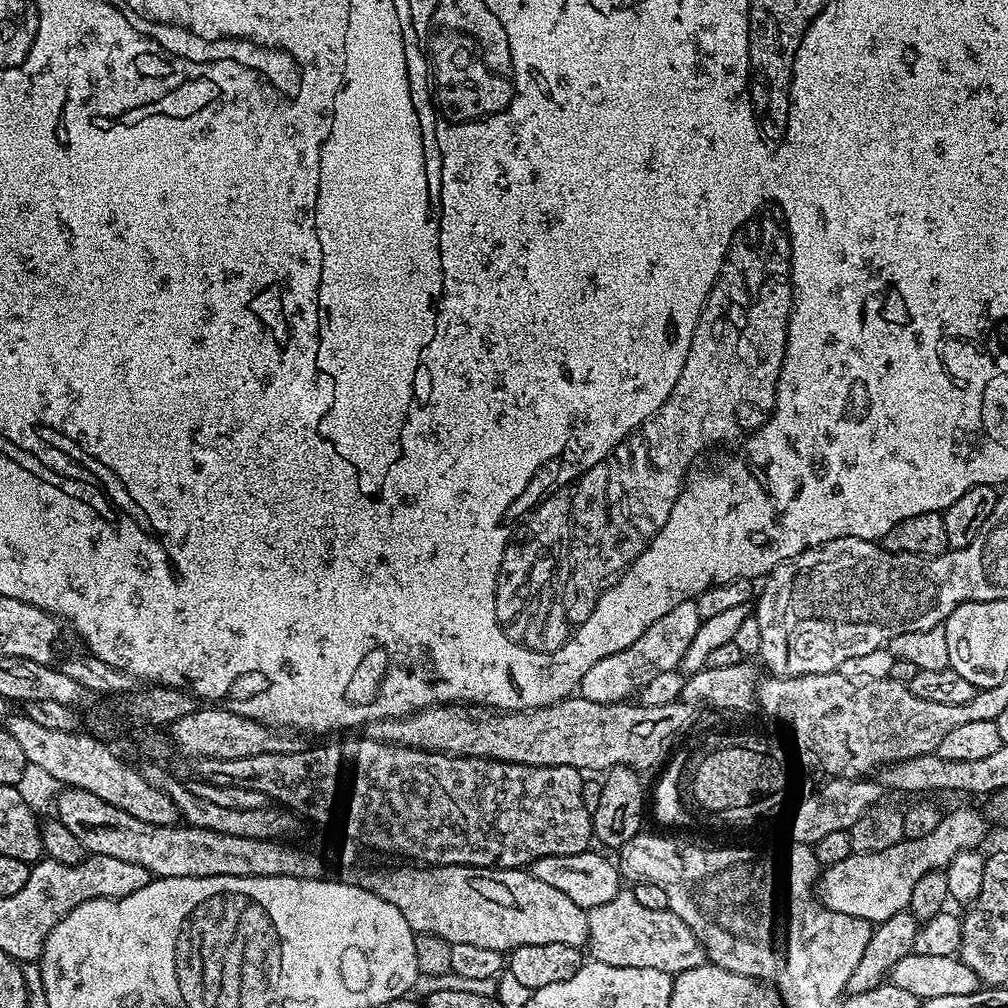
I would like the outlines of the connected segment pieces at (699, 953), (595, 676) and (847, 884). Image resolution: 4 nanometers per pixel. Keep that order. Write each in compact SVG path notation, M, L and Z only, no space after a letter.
M622 890L610 898L610 902L602 902L602 906L587 909L586 948L592 951L591 959L606 966L649 968L673 974L702 966L706 962L706 953L700 939L690 930L690 926L686 926L686 922L682 922L682 918L660 908L651 908L634 893Z
M687 600L674 606L674 610L670 610L670 614L662 614L662 618L658 618L658 622L654 622L654 626L650 626L646 634L638 638L638 642L590 666L590 670L586 670L580 680L579 695L585 696L590 702L603 704L618 704L635 697L655 675L679 669L686 649L690 642L694 642L694 634L698 634L700 621L695 600Z
M960 808L941 819L940 824L930 834L917 840L902 839L894 846L877 852L857 852L844 861L834 862L825 867L818 876L818 899L824 907L832 912L850 914L854 918L862 918L878 925L886 918L905 911L910 905L914 886L924 874L933 870L944 870L959 852L968 849L979 849L980 839L984 836L984 820L972 808Z

